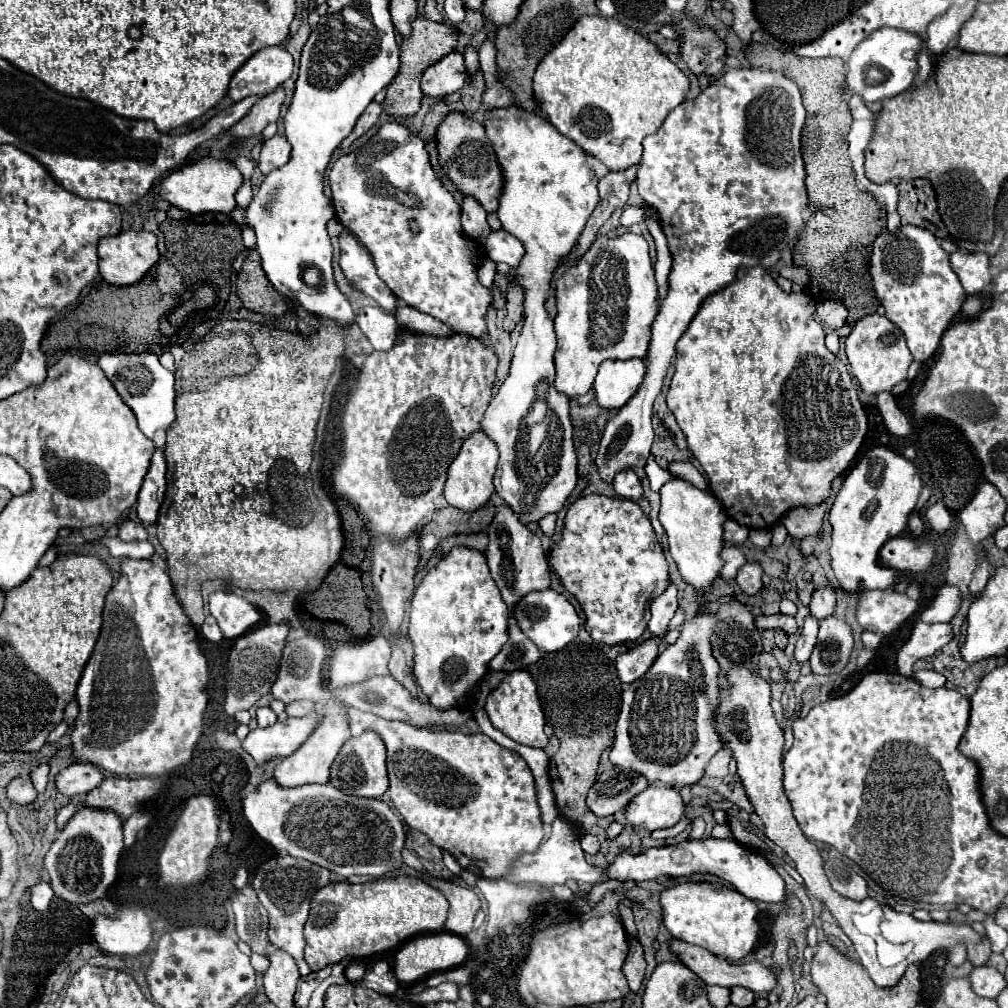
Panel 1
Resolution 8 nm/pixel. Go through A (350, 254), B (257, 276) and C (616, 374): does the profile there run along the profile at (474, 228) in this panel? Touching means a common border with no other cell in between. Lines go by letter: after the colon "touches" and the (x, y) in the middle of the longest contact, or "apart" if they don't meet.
A: apart
B: apart
C: apart

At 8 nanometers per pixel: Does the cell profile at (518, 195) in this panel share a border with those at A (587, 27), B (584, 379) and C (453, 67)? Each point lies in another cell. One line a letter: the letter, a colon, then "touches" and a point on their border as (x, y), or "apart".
A: touches (561, 133)
B: touches (555, 365)
C: apart

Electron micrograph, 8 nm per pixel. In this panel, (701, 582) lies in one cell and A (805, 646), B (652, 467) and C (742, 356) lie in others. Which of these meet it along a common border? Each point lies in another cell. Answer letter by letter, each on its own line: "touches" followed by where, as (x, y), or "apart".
A: apart
B: touches (664, 483)
C: touches (720, 503)

